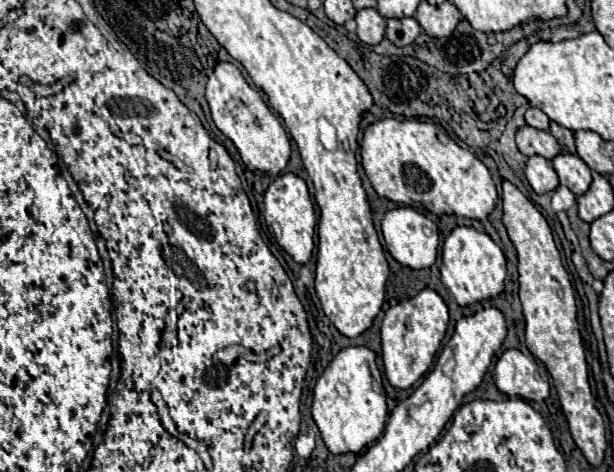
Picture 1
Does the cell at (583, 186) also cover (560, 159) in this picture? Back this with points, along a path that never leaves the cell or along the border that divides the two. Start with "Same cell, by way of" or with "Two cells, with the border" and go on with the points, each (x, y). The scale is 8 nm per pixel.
Same cell, by way of (570, 174)

